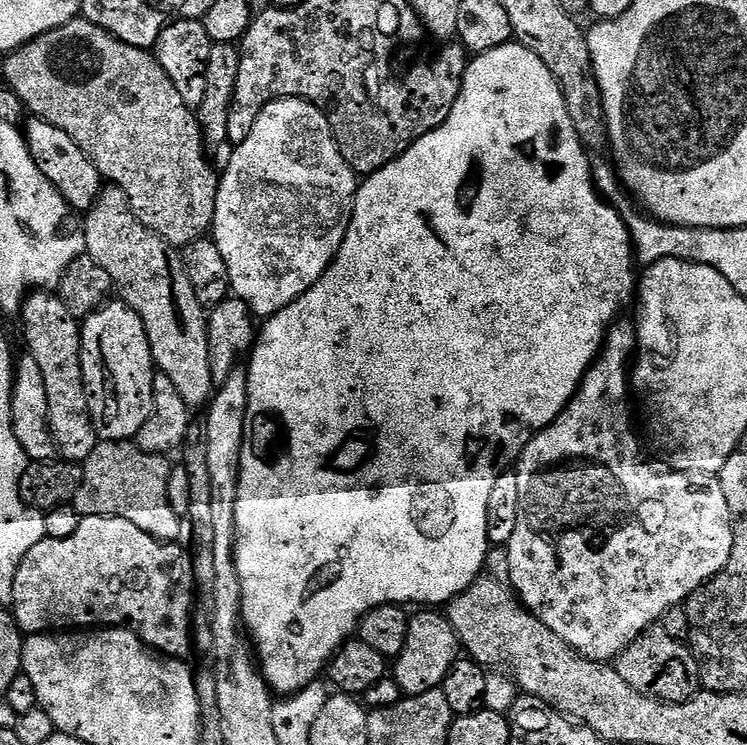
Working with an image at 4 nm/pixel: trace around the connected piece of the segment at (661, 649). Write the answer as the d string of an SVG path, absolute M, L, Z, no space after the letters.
M664 626L648 628L626 650L621 652L614 667L634 690L666 700L669 704L682 704L692 699L702 688L702 665L693 649L683 644L676 636L671 636Z

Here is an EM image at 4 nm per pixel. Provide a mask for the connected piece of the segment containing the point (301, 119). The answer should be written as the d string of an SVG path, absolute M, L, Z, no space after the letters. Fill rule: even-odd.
M303 98L271 100L262 110L262 114L258 114L258 118L254 122L254 130L250 130L246 142L235 145L231 151L232 157L228 160L228 169L220 176L220 189L216 199L210 238L216 243L218 250L222 250L222 258L226 258L226 266L230 270L230 282L232 283L231 295L237 300L246 302L248 308L257 317L267 318L273 316L278 310L290 306L290 302L294 302L302 294L306 294L306 290L310 290L310 286L314 286L314 282L318 282L318 278L322 278L322 274L336 259L340 247L344 245L348 228L352 224L352 207L356 205L358 176L342 158L340 147L336 145L336 136L332 132L332 122L328 119L324 109L316 107L315 104L309 104Z

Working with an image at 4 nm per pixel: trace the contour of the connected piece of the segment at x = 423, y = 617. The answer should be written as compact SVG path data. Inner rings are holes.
M420 610L410 622L410 638L406 638L406 650L395 657L394 678L405 696L426 694L426 690L434 690L443 685L446 674L456 665L462 656L460 635L440 610Z

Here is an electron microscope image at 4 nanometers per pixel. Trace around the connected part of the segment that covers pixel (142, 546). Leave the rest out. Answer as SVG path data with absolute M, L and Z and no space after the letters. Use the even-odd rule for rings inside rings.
M86 516L81 519L78 530L70 534L70 538L45 538L22 558L18 566L18 574L14 574L12 583L12 599L10 611L18 622L18 626L26 634L55 634L65 630L99 630L101 628L128 628L143 640L149 648L169 658L188 658L194 648L194 619L192 620L192 607L198 604L198 589L196 586L196 565L191 551L183 548L180 542L165 542L156 540L146 530L138 530L134 522L126 522L126 518L117 516Z

